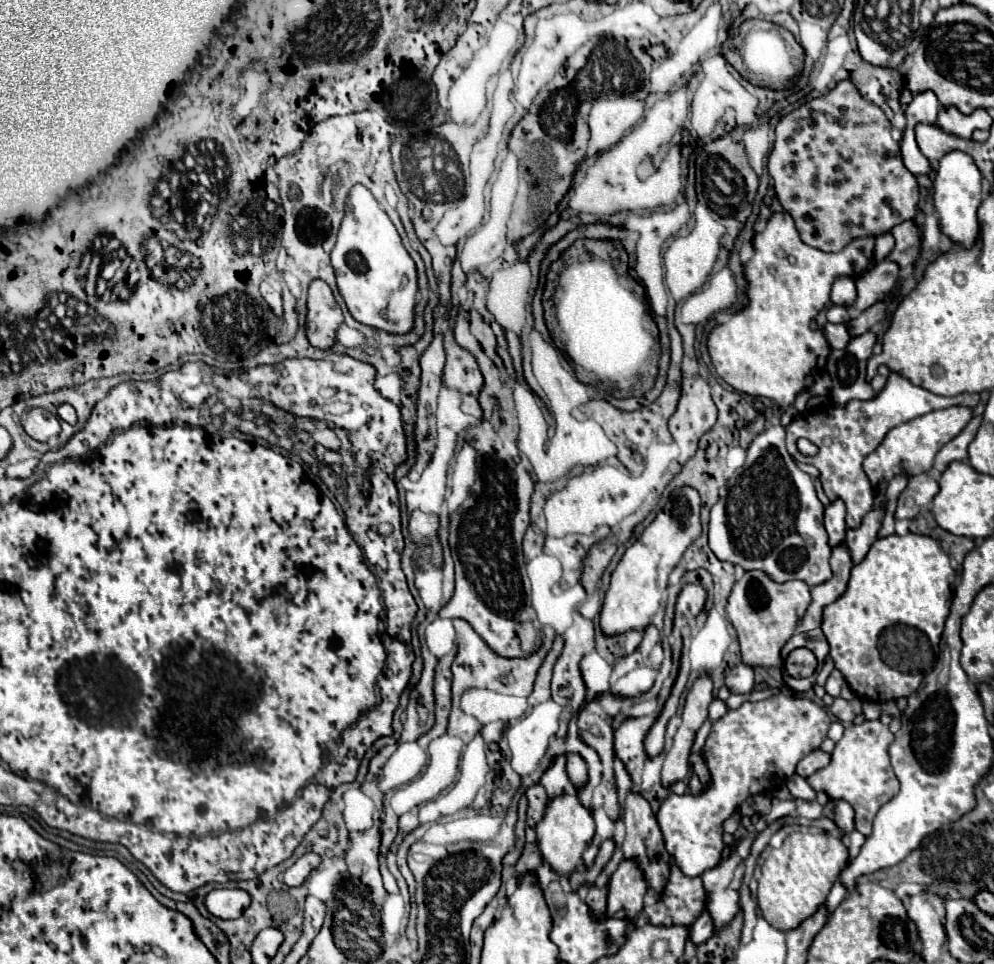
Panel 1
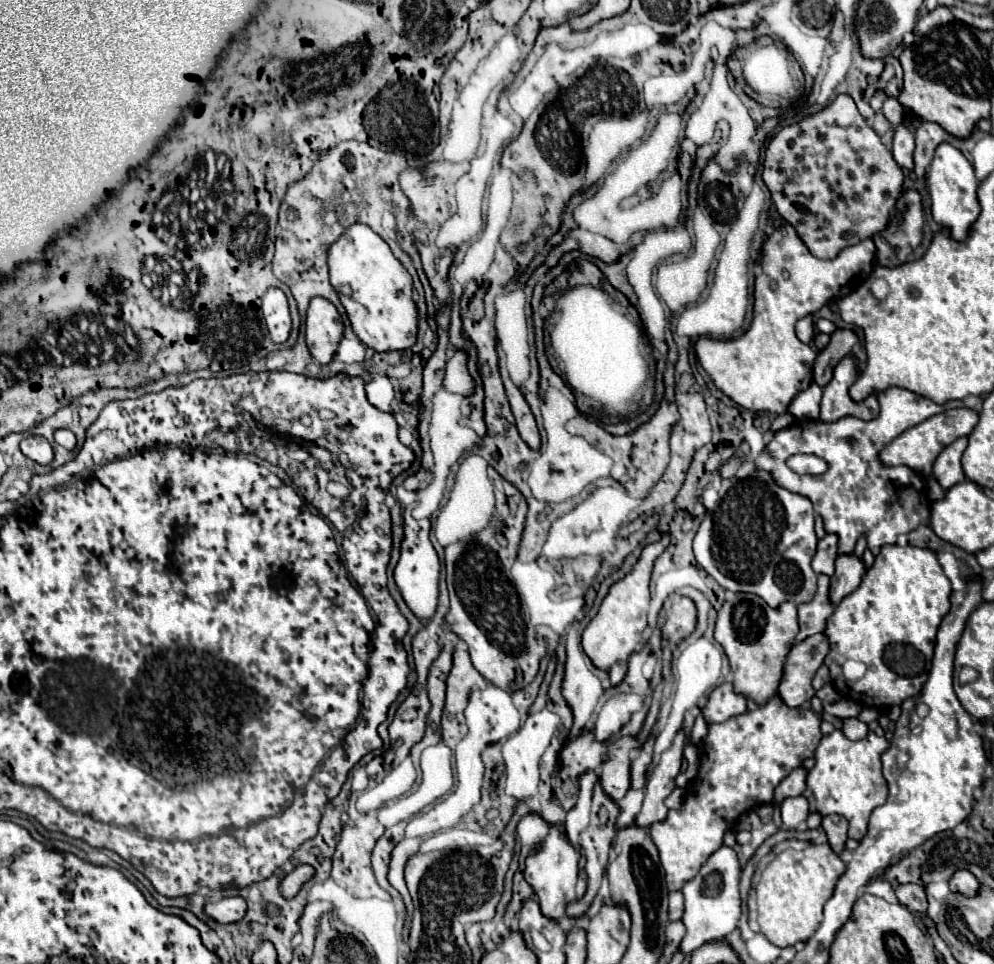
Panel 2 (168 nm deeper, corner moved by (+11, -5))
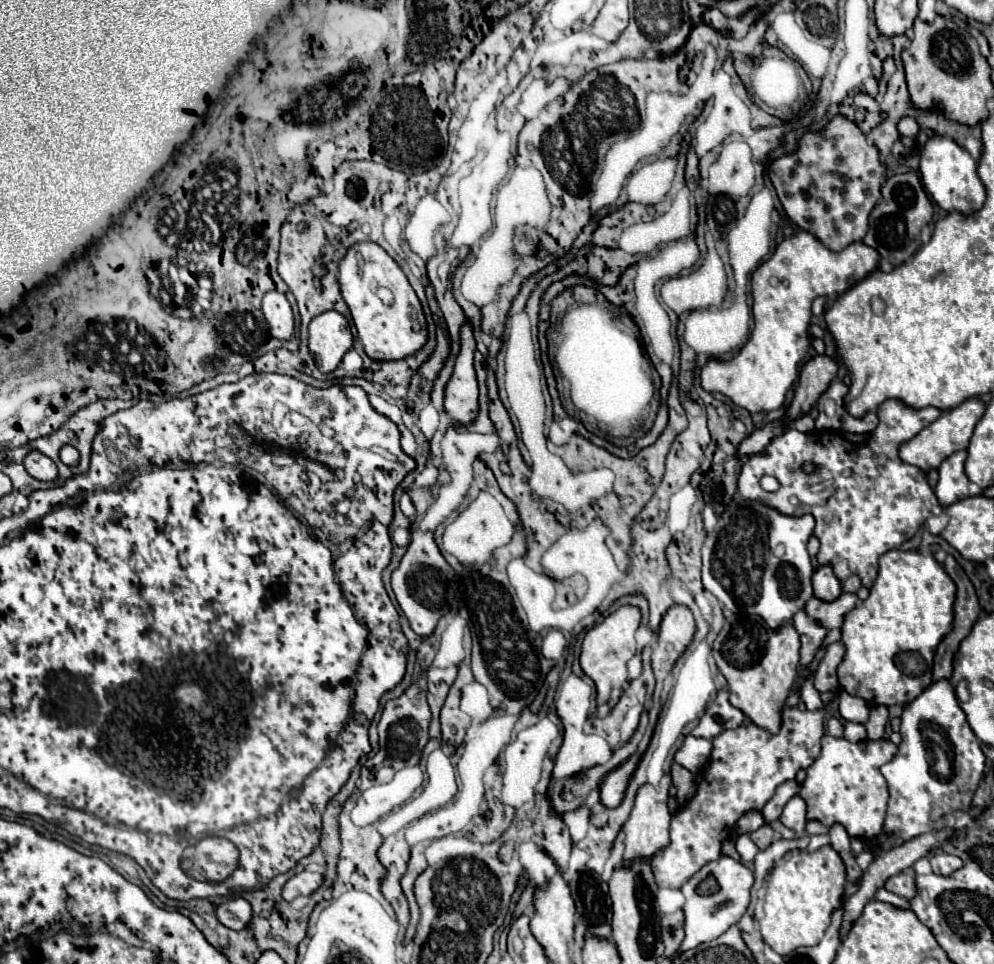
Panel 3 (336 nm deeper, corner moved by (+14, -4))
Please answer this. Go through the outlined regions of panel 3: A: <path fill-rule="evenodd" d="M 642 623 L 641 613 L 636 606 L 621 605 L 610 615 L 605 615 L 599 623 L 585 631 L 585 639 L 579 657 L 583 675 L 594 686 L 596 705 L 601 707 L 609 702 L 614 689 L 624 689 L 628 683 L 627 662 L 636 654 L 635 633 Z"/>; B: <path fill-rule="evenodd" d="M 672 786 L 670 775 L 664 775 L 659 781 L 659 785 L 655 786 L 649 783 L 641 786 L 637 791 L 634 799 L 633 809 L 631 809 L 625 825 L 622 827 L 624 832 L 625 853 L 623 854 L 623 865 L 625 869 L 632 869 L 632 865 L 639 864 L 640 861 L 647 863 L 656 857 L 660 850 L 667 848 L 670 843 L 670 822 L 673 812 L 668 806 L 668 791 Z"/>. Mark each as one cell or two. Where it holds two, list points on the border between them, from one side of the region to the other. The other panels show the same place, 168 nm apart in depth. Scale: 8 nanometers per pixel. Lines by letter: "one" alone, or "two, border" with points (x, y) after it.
A: one
B: one

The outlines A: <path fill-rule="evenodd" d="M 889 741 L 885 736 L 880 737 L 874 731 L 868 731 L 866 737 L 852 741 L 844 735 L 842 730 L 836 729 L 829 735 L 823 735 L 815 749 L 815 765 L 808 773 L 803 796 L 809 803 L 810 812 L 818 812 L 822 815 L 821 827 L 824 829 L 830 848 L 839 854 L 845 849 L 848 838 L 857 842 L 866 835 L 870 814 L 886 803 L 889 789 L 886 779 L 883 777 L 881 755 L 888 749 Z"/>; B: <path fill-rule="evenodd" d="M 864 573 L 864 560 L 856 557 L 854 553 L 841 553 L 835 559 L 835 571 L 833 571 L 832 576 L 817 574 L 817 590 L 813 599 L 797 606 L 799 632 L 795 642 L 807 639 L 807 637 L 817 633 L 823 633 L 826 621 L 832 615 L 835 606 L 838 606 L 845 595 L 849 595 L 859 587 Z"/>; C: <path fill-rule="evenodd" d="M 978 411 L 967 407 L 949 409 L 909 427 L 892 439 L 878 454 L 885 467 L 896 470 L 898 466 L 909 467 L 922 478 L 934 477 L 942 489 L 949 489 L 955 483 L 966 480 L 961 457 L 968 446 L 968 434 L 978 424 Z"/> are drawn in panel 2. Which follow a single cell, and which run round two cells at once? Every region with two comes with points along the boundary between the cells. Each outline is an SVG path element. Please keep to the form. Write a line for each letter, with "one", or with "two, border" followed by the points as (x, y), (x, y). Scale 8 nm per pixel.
A: two, border (822, 816), (832, 813), (841, 814), (848, 823), (846, 834), (849, 837)
B: two, border (831, 576), (828, 594), (829, 599), (835, 605)
C: two, border (966, 436), (963, 435), (955, 438), (935, 457), (931, 467), (931, 475)

